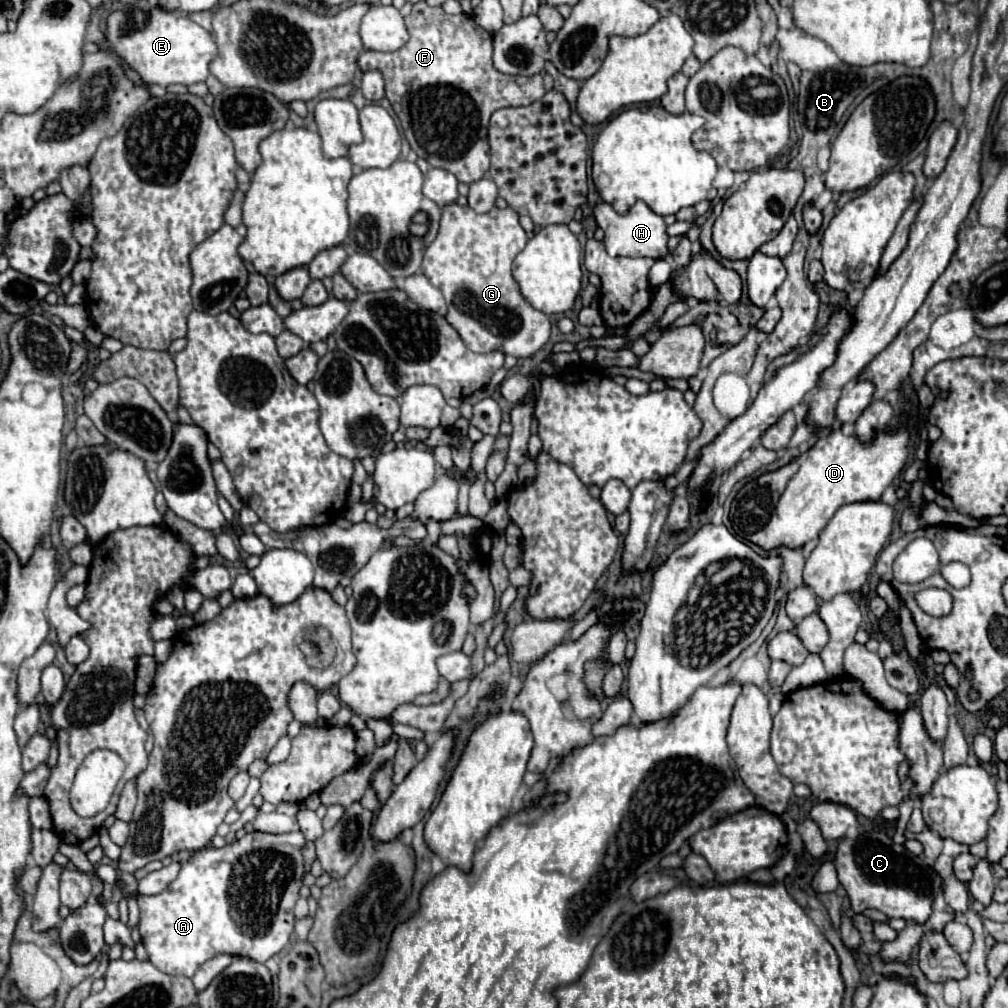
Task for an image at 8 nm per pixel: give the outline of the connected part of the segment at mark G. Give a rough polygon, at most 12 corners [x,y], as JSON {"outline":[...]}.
{"outline":[[443,208],[421,274],[473,352],[529,358],[549,318],[511,274],[519,214]]}

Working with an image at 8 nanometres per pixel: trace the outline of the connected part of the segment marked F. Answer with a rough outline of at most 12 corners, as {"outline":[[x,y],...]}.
{"outline":[[413,4],[409,42],[367,50],[419,158],[471,184],[487,122],[545,94],[493,66],[469,14]]}

